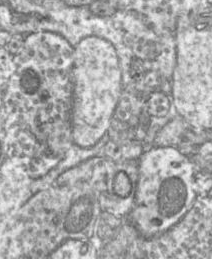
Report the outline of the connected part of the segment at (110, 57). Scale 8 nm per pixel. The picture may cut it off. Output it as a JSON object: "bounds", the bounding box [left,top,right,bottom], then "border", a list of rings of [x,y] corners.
{"bounds":[72,36,121,147],"border":[[[88,36],[74,47],[72,140],[79,147],[94,146],[108,131],[121,94],[121,71],[116,50],[109,41]]]}

